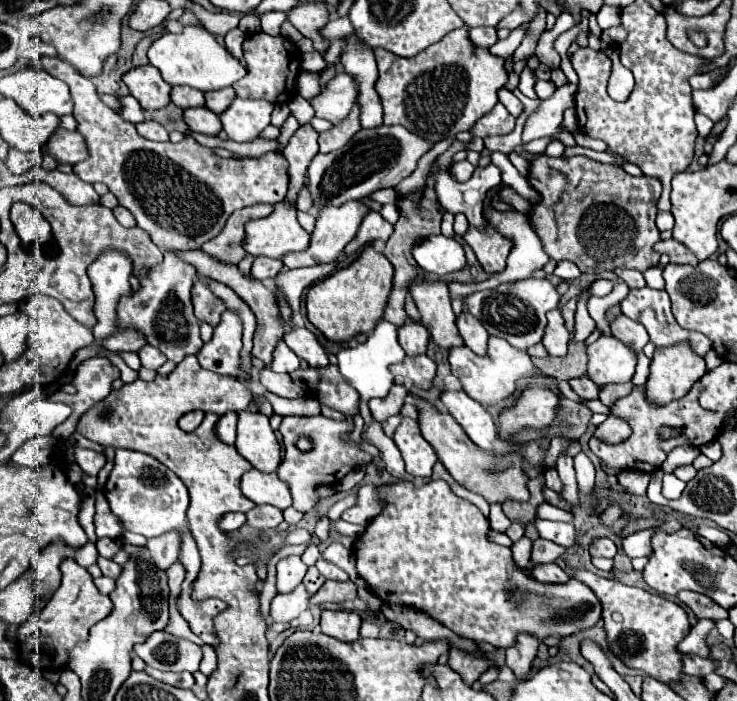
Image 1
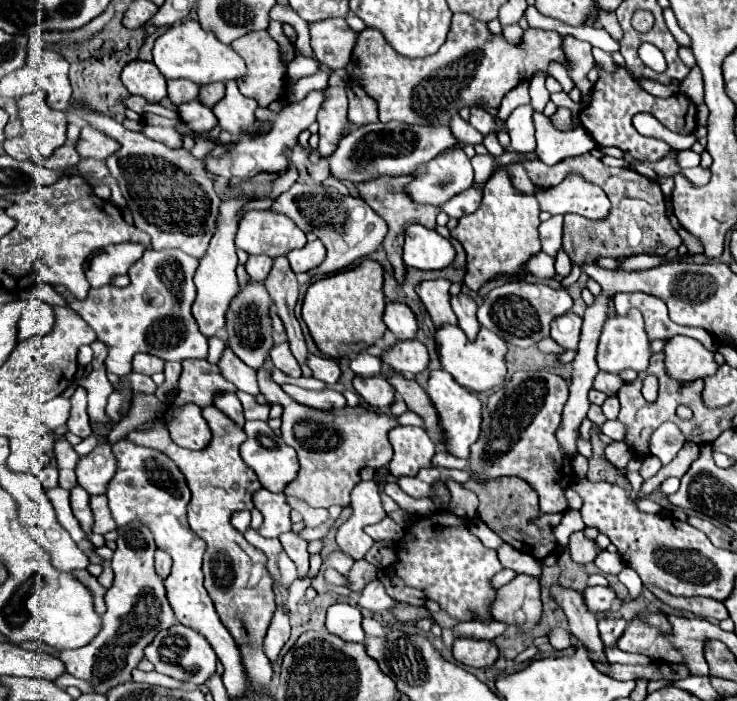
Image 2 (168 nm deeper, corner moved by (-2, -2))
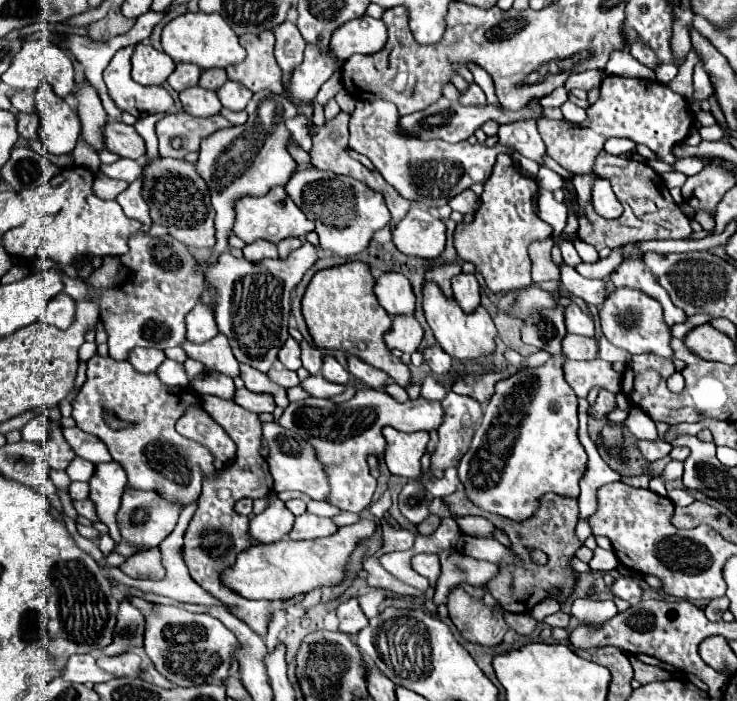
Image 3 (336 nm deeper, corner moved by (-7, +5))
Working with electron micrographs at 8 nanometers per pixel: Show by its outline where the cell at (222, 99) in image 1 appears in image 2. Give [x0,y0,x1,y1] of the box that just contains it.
[198,82,226,108]

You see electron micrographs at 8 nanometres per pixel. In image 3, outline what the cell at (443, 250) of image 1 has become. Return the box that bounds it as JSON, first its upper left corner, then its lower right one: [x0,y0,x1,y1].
[393,205,445,259]

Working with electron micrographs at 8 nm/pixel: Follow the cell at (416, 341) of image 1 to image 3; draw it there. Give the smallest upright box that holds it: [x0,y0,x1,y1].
[375,271,415,315]

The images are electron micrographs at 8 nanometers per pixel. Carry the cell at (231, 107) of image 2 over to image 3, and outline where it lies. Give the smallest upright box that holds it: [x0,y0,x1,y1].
[217,81,251,111]

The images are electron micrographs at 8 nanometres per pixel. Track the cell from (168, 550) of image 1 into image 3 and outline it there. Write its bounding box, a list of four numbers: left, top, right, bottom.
[119,547,165,581]

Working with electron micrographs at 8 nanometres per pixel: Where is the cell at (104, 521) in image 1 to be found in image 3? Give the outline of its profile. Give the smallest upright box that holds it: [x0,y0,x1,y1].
[71,499,97,521]

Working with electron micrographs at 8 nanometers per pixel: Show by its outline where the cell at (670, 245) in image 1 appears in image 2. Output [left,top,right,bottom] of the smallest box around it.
[678,228,702,256]

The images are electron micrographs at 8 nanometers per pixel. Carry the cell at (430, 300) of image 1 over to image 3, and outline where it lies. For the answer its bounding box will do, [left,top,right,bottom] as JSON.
[425,263,461,297]

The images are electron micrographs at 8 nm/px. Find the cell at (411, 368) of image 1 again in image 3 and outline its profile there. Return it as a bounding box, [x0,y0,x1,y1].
[385,315,423,353]

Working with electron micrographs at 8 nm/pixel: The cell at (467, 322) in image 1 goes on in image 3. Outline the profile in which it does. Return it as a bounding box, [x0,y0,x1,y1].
[453,273,479,313]

